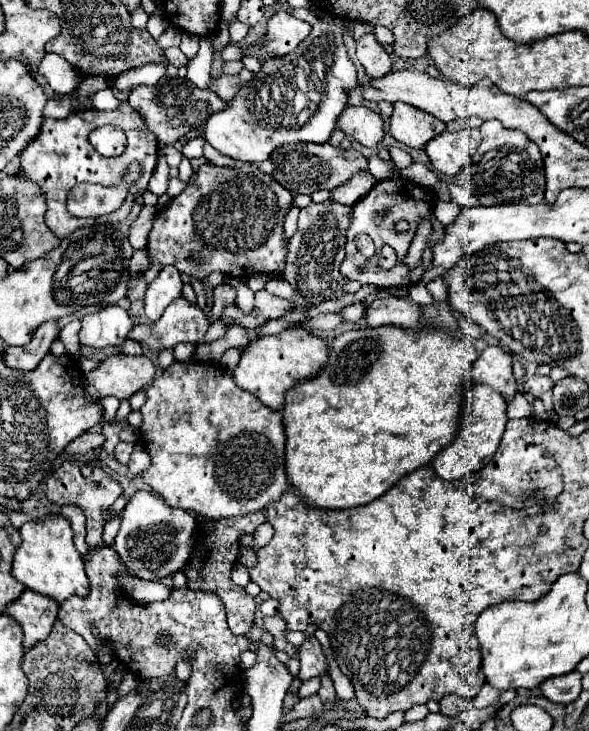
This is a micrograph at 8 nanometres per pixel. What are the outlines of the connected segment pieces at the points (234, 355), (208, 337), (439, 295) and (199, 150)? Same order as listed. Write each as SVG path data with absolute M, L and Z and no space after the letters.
M237 348L228 350L221 359L221 366L223 366L227 371L232 372L237 366L240 356L241 351L237 350Z
M220 317L210 326L205 335L204 342L211 343L212 341L222 337L225 333L226 332L223 332L223 320L221 320Z
M437 278L437 280L433 280L433 282L425 284L425 286L427 286L429 294L431 294L431 296L433 296L437 302L447 300L447 284L443 282L443 278Z
M193 138L193 140L189 140L185 146L183 146L183 156L185 158L199 158L199 156L203 156L203 144L205 144L205 140L203 138Z

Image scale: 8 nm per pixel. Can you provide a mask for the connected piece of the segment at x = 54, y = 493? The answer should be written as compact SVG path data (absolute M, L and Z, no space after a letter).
M65 460L53 474L51 478L47 480L47 498L49 502L61 506L61 504L73 504L73 506L79 506L83 510L83 514L87 516L87 534L85 534L85 542L89 548L97 548L101 544L101 532L103 532L103 518L101 518L101 512L105 508L111 506L111 502L115 502L121 494L123 494L123 488L117 480L109 478L99 466L93 468L91 476L81 476L81 466L83 462L81 460Z

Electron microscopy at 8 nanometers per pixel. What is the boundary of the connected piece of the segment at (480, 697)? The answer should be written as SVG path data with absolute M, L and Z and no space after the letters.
M485 684L483 688L481 688L481 692L477 694L477 698L471 702L475 708L487 708L489 704L493 704L493 702L497 702L499 700L499 690L495 690L493 686L489 686L489 684Z

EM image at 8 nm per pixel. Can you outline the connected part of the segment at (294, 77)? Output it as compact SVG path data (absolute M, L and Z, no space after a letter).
M325 12L317 14L319 22L311 28L311 34L295 52L283 56L283 58L269 58L261 64L261 70L253 76L249 84L245 84L231 102L227 102L227 108L221 112L215 112L207 124L205 124L205 140L219 150L221 154L241 160L259 164L267 160L275 148L289 144L289 142L313 142L313 144L325 144L331 136L331 132L337 128L339 112L347 106L347 96L351 90L359 86L355 80L357 68L347 56L345 48L345 34L347 34L347 22L341 18L327 16Z

